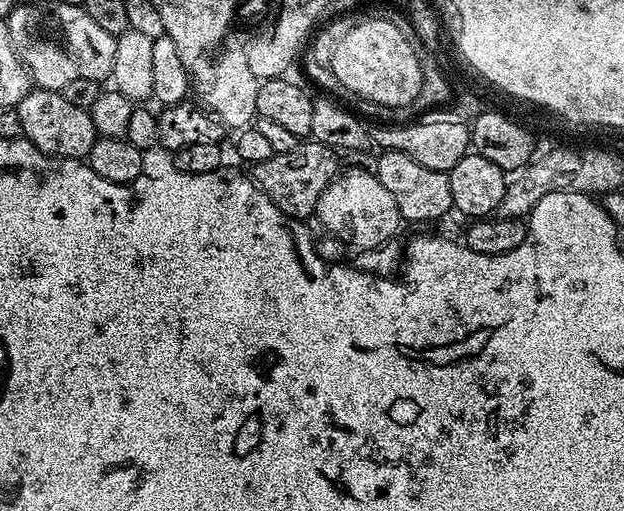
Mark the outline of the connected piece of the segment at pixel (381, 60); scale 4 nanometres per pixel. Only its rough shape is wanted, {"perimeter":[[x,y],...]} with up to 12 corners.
{"perimeter":[[389,19],[335,48],[335,77],[391,107],[419,94],[419,51]]}

